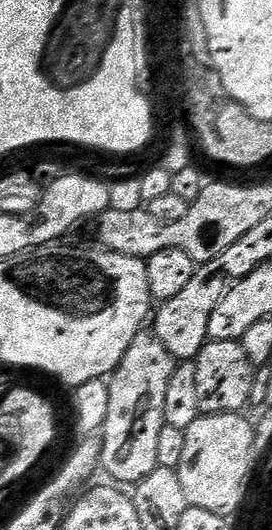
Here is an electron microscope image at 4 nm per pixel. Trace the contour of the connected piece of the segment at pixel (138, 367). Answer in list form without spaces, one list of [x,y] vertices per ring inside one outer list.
[[[143,330],[133,339],[127,354],[119,362],[119,366],[108,377],[109,401],[107,402],[107,422],[99,433],[101,441],[100,467],[110,476],[110,481],[121,486],[136,486],[151,470],[157,467],[157,450],[159,443],[159,430],[165,425],[165,411],[163,405],[167,399],[167,382],[171,378],[175,361],[172,354],[159,342],[152,331]]]

